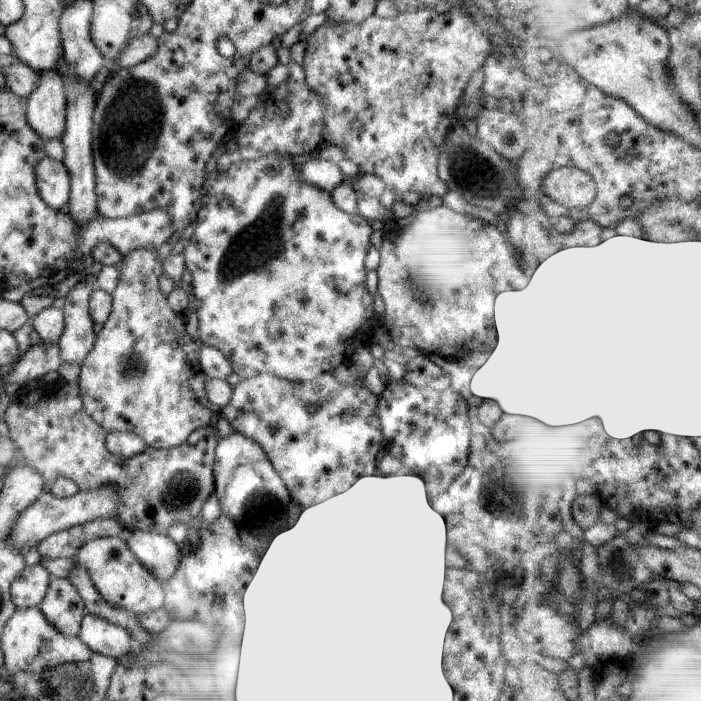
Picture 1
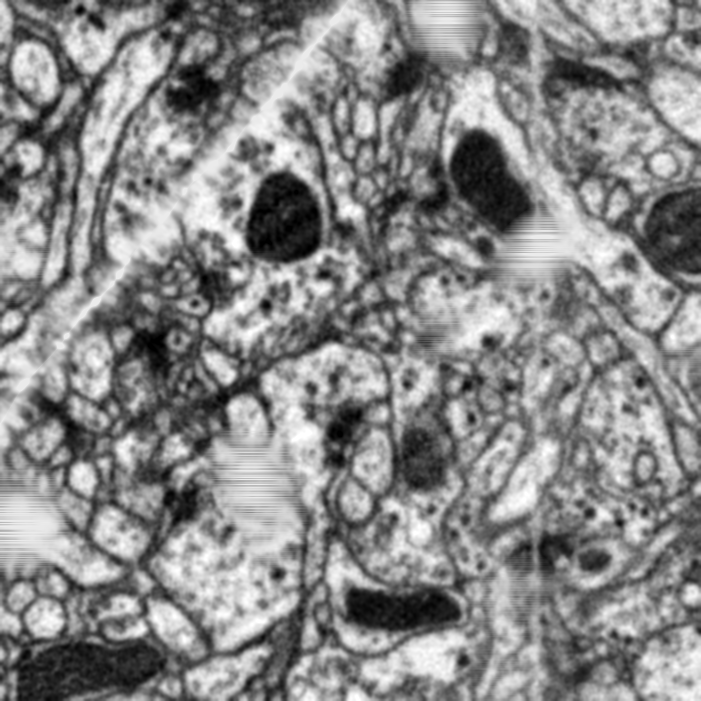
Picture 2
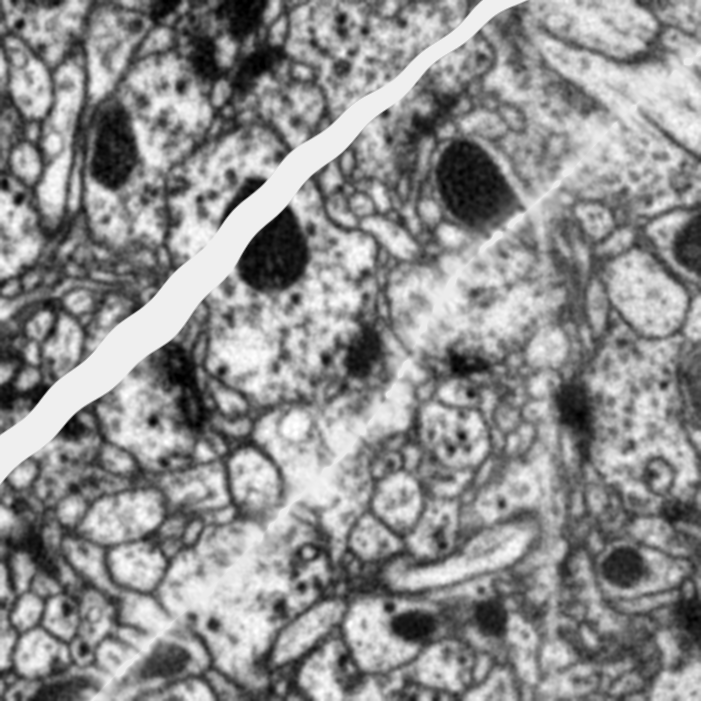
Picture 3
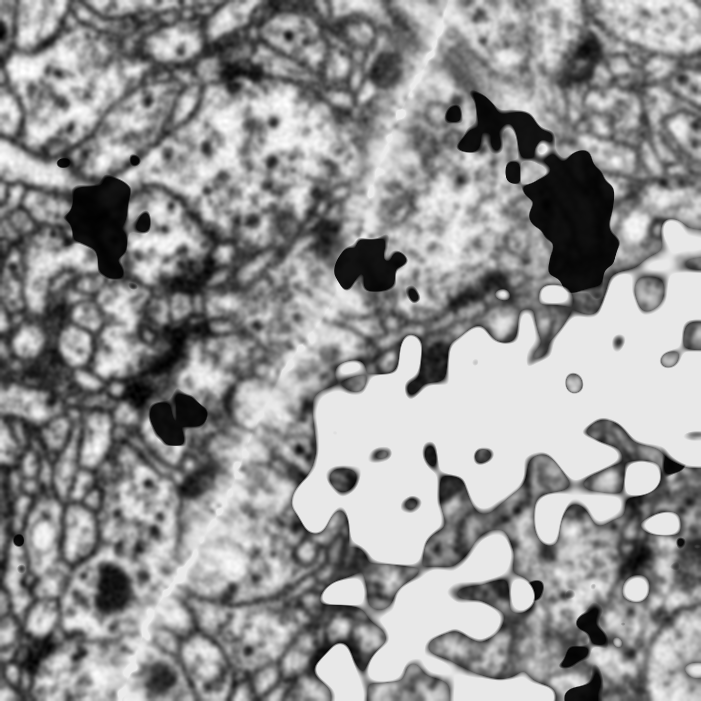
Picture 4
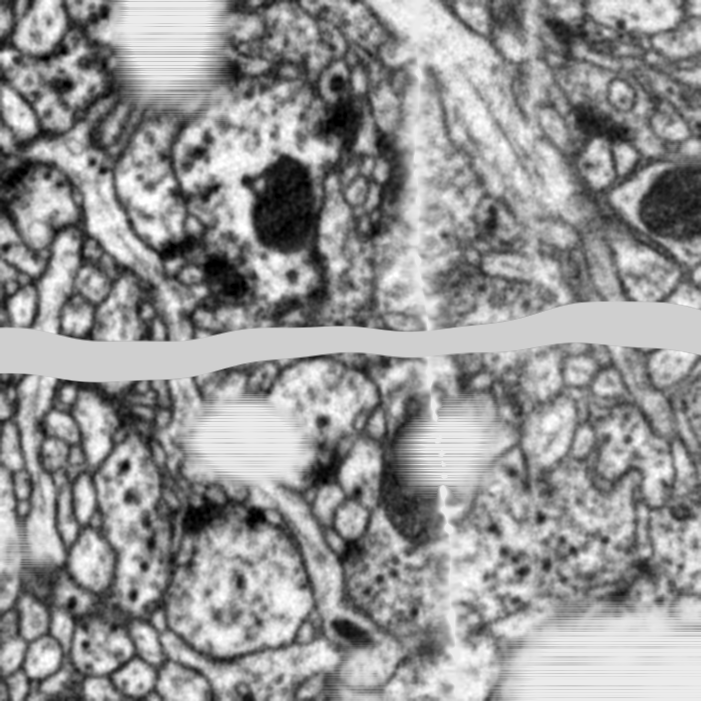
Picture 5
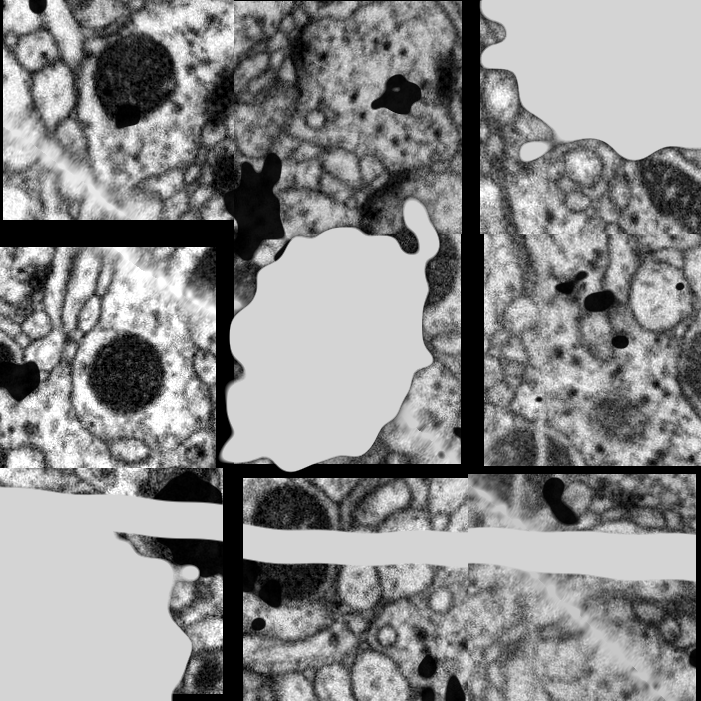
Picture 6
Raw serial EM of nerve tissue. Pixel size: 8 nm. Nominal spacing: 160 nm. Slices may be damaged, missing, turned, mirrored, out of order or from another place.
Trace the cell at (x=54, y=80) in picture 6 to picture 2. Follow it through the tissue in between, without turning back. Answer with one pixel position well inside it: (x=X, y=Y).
(x=33, y=67)

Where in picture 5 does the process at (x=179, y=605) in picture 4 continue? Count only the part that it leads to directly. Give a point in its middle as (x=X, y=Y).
(x=146, y=638)

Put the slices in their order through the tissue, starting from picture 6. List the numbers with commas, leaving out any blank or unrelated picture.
6, 1, 3, 2, 5, 4

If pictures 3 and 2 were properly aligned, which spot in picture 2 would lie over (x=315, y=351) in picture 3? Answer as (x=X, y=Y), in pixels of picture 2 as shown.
(x=310, y=319)

